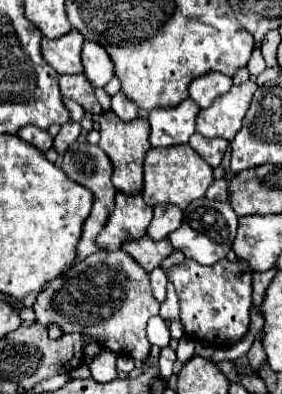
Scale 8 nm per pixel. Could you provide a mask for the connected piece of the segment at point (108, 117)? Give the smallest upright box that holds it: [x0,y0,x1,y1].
[99,112,151,194]

